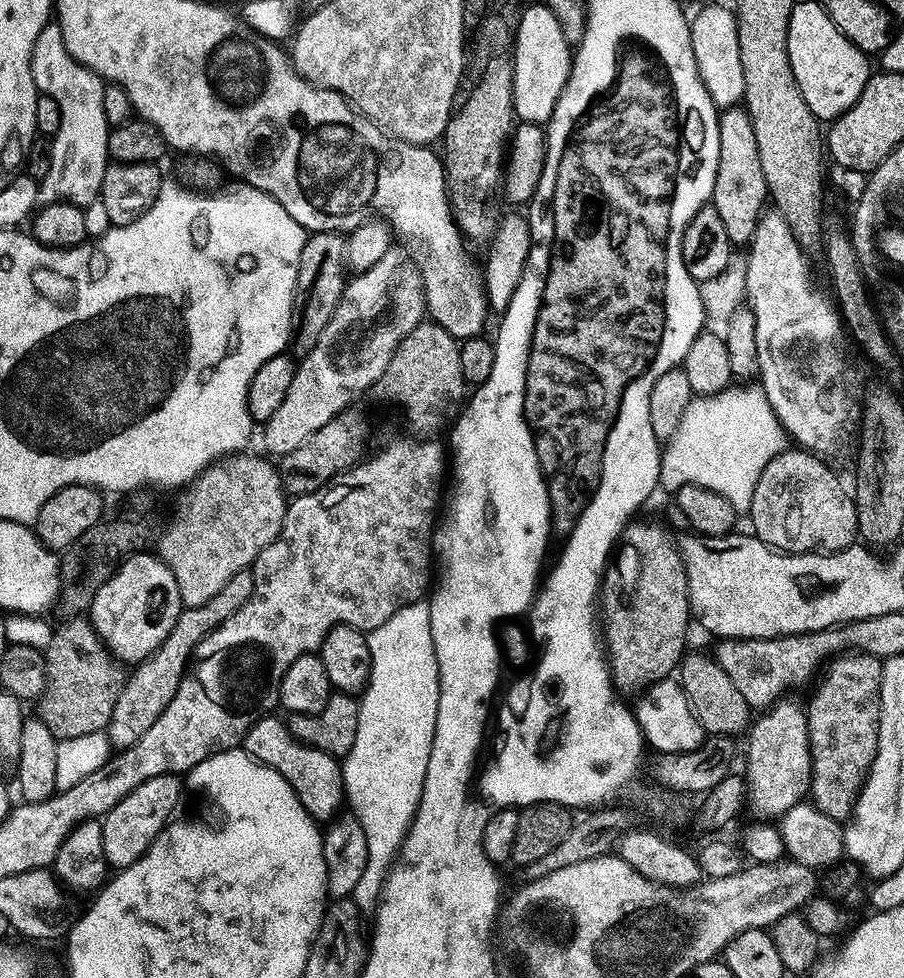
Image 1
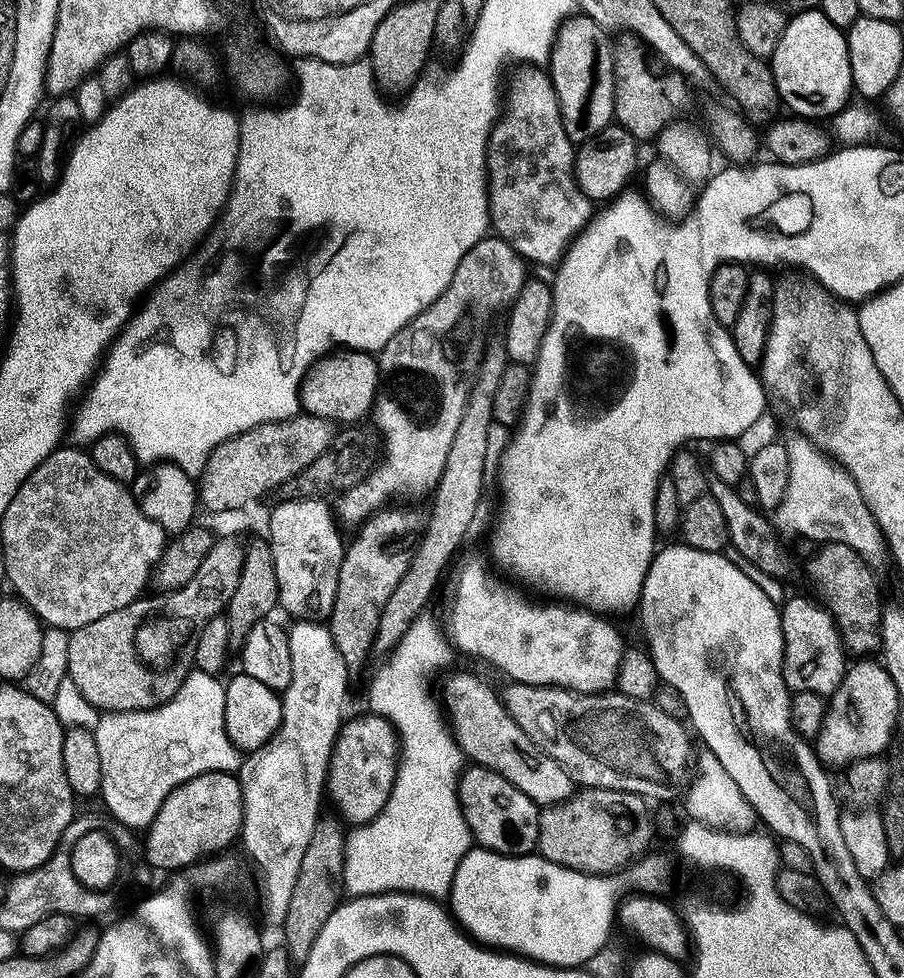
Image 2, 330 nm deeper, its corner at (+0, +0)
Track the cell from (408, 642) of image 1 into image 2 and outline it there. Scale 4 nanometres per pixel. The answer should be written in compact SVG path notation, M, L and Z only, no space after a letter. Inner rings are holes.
M420 614L413 621L411 626L406 630L406 634L402 634L402 638L396 643L395 648L388 653L384 664L376 672L376 677L372 680L372 685L368 688L368 704L373 713L390 721L393 729L398 737L398 763L396 765L396 777L392 782L386 802L382 806L382 810L369 820L363 826L356 826L347 833L344 842L344 892L352 896L371 896L374 892L414 892L418 896L431 896L433 898L447 897L449 890L452 888L452 879L454 878L454 870L458 870L458 862L463 856L469 855L470 849L473 847L472 831L468 829L468 824L464 820L464 815L460 813L460 799L456 797L456 786L462 771L462 765L465 763L466 757L461 752L460 747L453 739L449 725L446 723L445 717L442 715L441 705L432 697L432 692L428 689L428 679L435 672L440 672L454 657L454 649L445 633L436 629L436 624L427 614Z

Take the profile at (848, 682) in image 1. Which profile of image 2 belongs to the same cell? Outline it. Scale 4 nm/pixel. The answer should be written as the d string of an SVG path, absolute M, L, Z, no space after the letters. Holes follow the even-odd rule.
M825 543L817 547L816 553L808 560L808 576L812 579L814 587L820 591L819 599L828 613L835 618L836 628L840 631L840 638L844 642L845 649L853 652L853 657L864 658L875 653L880 648L880 621L882 619L882 603L880 604L880 584L876 581L877 573L851 549L850 546Z

